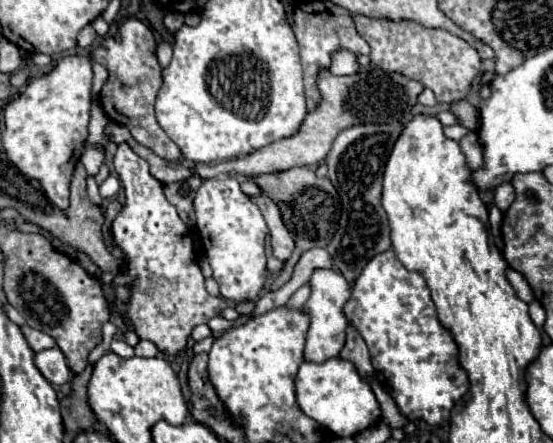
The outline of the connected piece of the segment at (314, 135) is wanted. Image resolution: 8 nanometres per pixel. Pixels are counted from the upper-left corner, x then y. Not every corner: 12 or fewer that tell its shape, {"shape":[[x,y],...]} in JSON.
{"shape":[[319,68],[319,104],[293,136],[195,166],[203,178],[315,166],[355,124],[405,122],[423,84]]}

